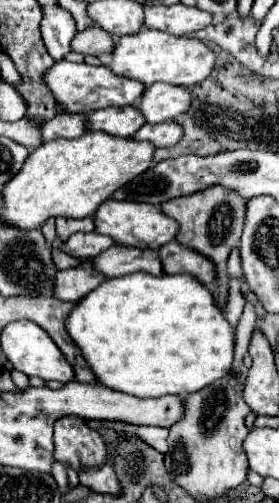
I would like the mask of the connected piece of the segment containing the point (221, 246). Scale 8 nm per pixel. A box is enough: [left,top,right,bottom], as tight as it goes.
[161,185,245,307]

